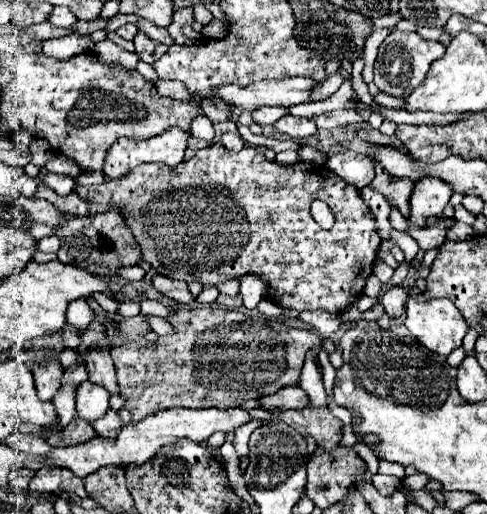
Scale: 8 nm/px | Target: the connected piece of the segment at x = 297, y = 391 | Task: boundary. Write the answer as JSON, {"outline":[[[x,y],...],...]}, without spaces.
{"outline":[[[288,386],[288,388],[280,388],[274,394],[266,394],[262,398],[258,398],[262,410],[266,412],[286,412],[286,410],[302,410],[304,406],[308,406],[308,396],[302,388],[298,386]]]}

